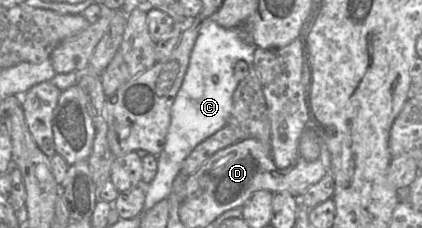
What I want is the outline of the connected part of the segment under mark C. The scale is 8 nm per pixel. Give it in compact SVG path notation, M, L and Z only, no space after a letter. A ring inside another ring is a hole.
M209 18L203 20L183 83L172 106L171 123L164 149L157 156L156 176L150 184L143 185L146 194L144 211L169 197L173 182L180 174L185 159L198 144L228 124L233 95L239 84L234 75L234 66L238 61L244 60L252 67L256 48L254 44L245 43L239 37L237 29L223 28ZM213 76L218 77L218 82L213 82Z

